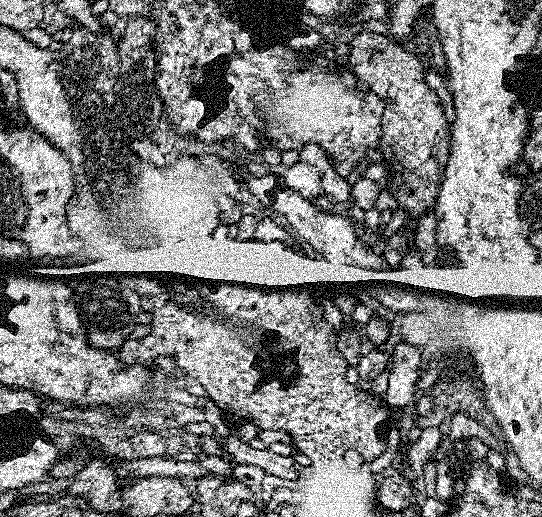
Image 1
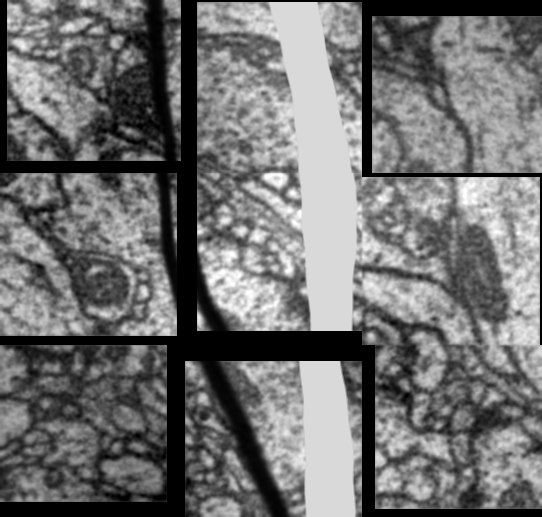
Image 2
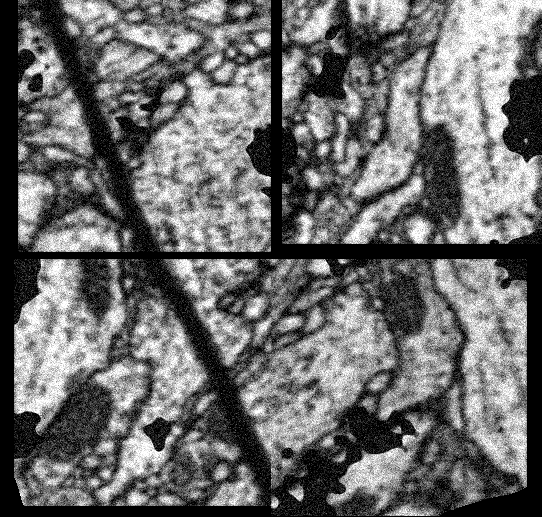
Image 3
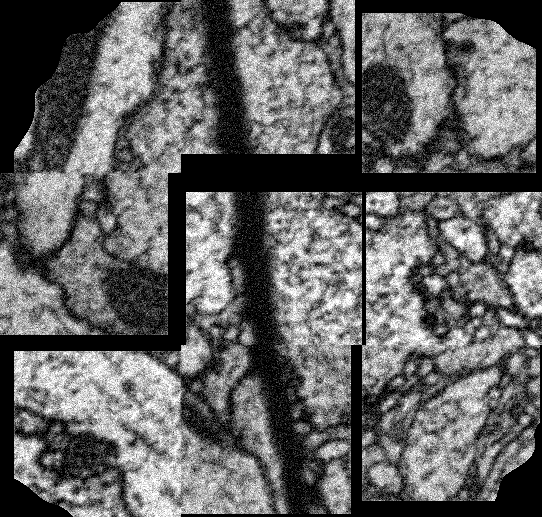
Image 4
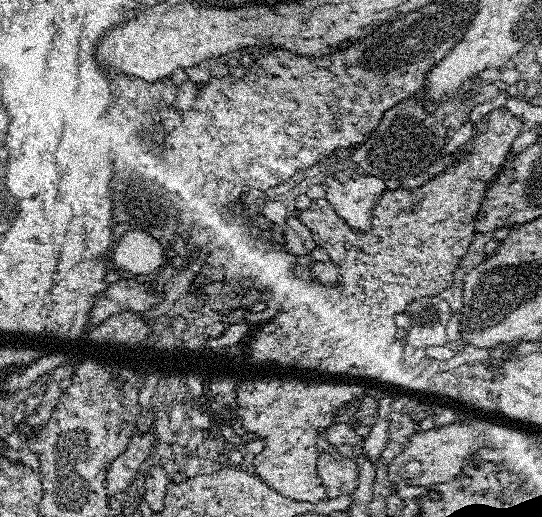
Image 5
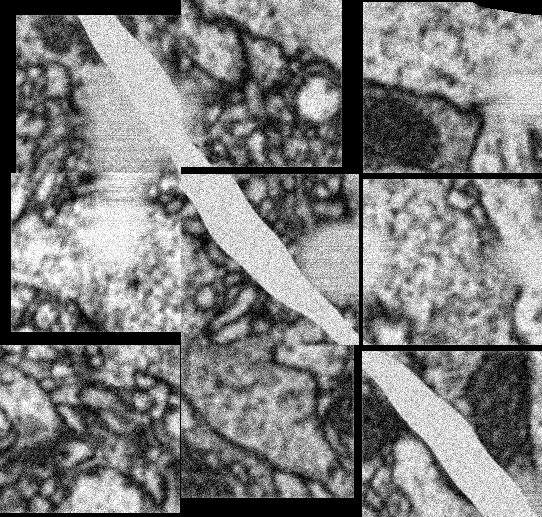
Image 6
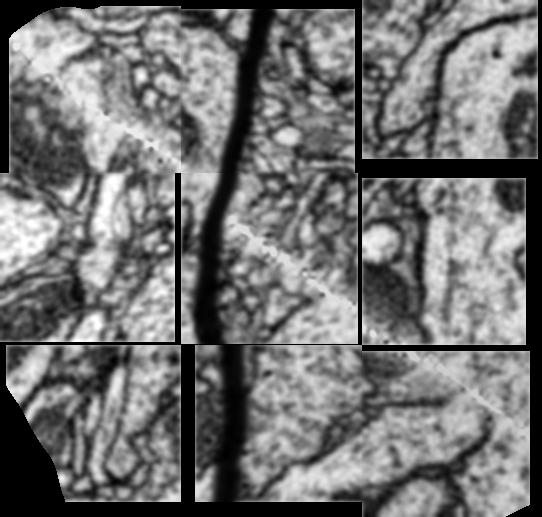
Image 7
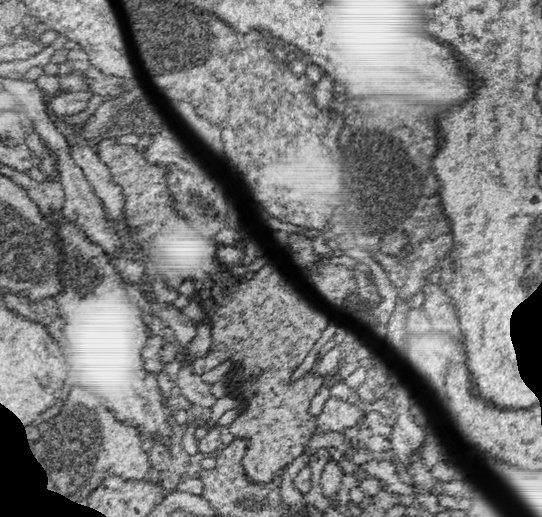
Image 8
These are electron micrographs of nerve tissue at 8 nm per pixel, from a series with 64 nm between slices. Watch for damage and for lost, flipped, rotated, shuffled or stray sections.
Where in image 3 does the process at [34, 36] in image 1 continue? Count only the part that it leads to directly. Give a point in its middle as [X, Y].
[133, 496]

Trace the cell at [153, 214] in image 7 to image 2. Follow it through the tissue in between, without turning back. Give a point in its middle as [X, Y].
[105, 285]

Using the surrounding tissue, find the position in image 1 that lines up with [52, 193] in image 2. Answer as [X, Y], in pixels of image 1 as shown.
[59, 234]

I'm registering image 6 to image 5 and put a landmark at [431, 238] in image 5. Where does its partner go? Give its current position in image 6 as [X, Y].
[267, 422]

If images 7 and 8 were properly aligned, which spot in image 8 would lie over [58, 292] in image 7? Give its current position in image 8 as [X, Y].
[55, 278]

